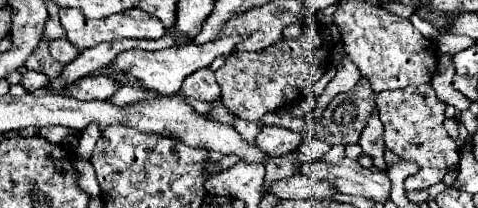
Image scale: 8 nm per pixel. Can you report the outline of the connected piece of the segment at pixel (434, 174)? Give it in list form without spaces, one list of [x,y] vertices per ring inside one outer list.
[[[458,165],[450,167],[450,169],[420,169],[414,177],[408,177],[404,183],[406,191],[414,191],[414,189],[426,189],[430,185],[436,185],[442,181],[442,177],[450,171],[456,171]]]

